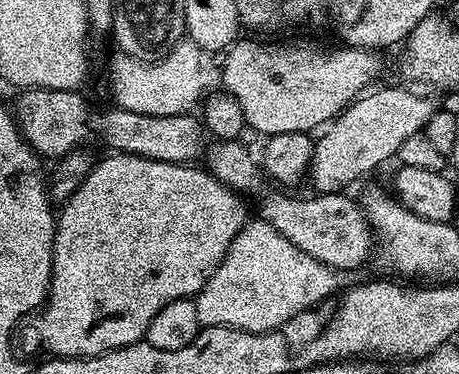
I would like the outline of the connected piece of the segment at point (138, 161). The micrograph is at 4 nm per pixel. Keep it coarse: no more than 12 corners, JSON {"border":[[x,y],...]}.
{"border":[[108,154],[56,216],[40,344],[101,356],[250,219],[200,166]]}

